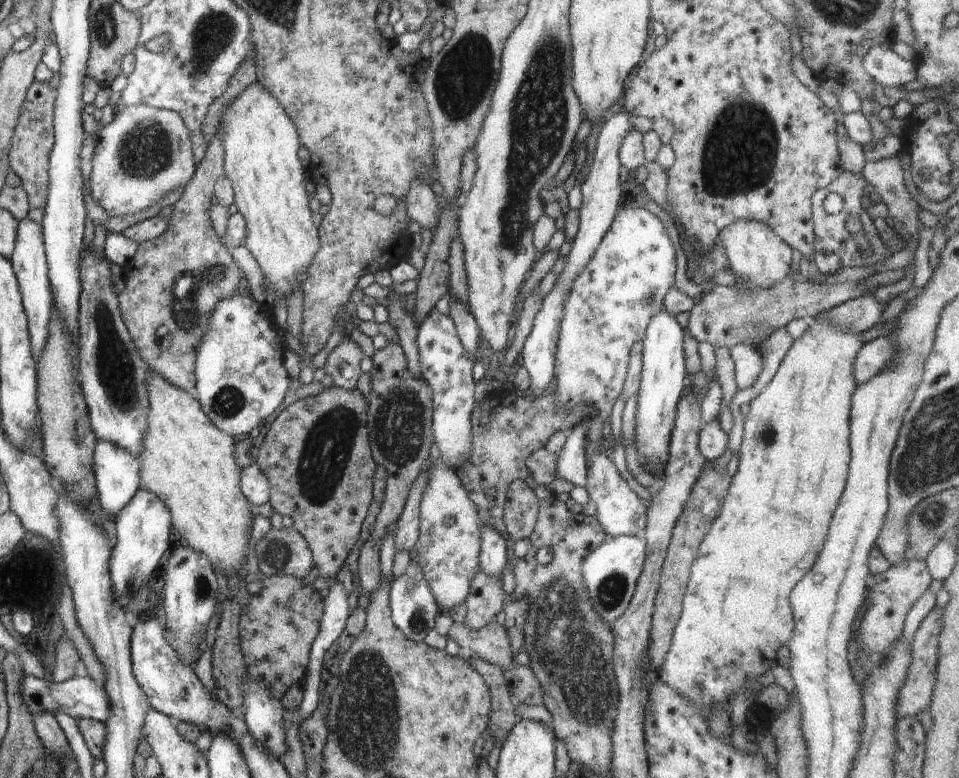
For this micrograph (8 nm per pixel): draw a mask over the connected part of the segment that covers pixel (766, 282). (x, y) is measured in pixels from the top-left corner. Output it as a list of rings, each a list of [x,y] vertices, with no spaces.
[[[736,220],[720,232],[719,239],[722,248],[728,257],[729,268],[738,280],[744,280],[749,285],[770,288],[772,284],[780,282],[788,273],[791,273],[790,264],[794,252],[782,238],[758,220]]]

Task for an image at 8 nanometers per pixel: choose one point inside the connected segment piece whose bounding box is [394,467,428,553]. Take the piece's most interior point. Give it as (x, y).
(407, 532)

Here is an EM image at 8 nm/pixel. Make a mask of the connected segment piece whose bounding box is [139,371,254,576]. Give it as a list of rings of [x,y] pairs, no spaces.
[[[158,372],[149,373],[148,430],[144,434],[144,452],[139,457],[141,486],[166,504],[172,526],[190,548],[206,556],[213,568],[223,570],[227,576],[242,576],[248,567],[246,555],[253,543],[248,538],[248,530],[253,526],[254,515],[246,496],[240,492],[241,468],[234,458],[236,438],[216,428],[190,392],[166,382]]]

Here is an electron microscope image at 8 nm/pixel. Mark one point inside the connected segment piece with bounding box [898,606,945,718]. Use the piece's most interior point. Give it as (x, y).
(916, 694)

